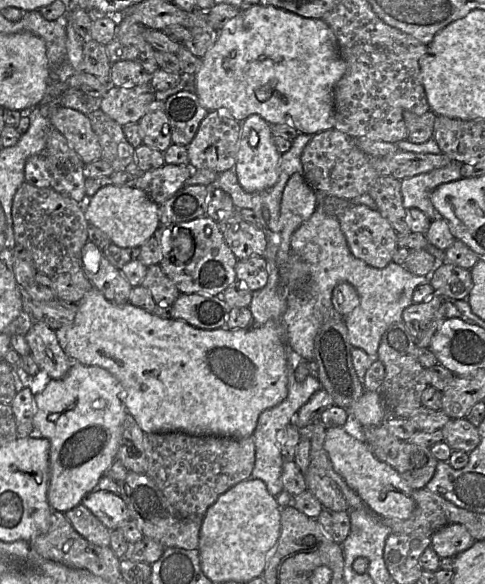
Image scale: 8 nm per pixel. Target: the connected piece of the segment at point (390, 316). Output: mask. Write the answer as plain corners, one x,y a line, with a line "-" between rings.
320,206
293,232
290,247
293,254
310,265
310,280
306,296
298,293
287,295
287,308
282,316
284,345
287,344
306,361
314,361
314,340
324,320
329,319
330,314
337,314
331,302
337,284
350,283
360,298
358,307
344,317
350,344
370,357
376,357
383,334
391,325
402,321
404,309
413,303
413,290
419,284
429,283
430,275
414,275
403,265
390,262
385,268
378,269
354,257
338,220
326,214

